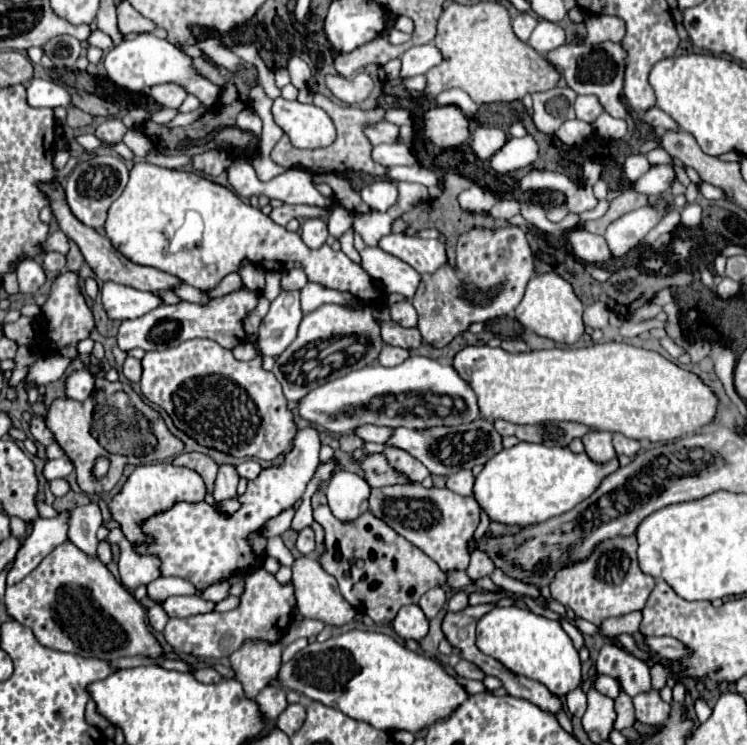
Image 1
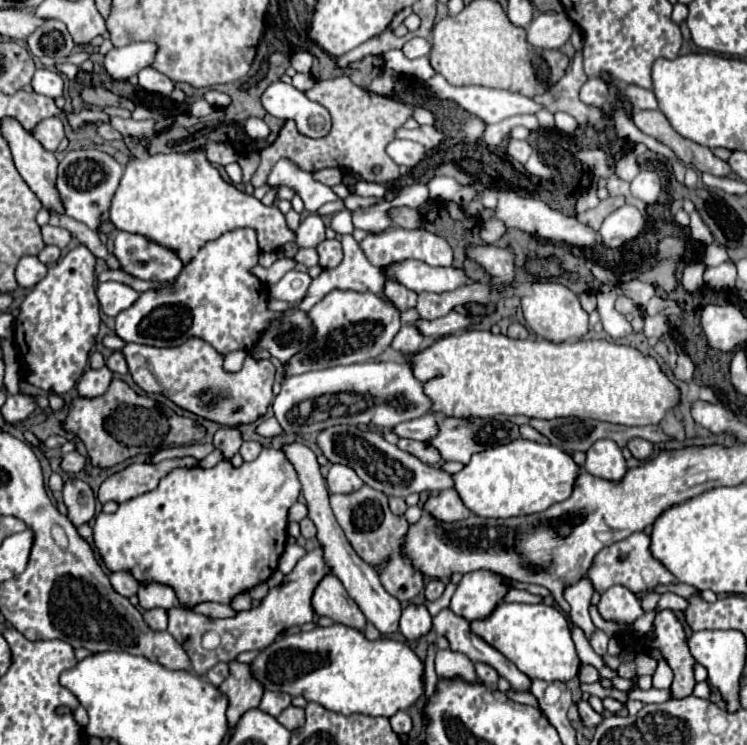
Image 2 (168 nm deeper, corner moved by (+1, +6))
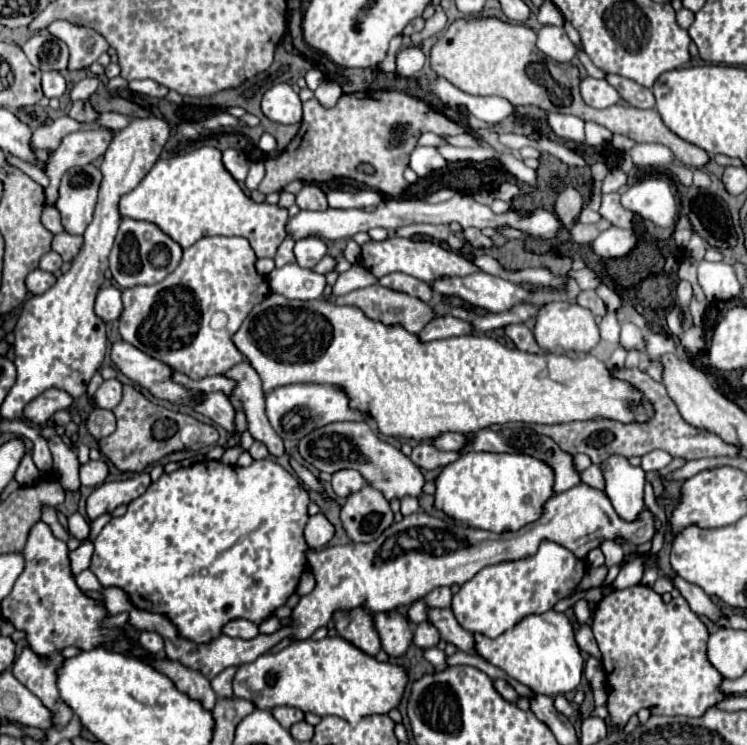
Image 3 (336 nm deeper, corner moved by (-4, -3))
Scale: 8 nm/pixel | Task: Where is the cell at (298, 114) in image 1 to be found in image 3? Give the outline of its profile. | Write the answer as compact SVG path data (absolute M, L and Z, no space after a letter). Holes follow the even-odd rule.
M289 84L271 86L261 98L263 114L279 124L301 122L301 100L299 94Z

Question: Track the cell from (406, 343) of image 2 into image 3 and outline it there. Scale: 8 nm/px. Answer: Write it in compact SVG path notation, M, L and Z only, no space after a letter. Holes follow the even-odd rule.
M451 314L443 316L443 318L435 318L433 322L429 322L421 332L419 338L423 342L431 342L437 338L451 338L451 336L463 336L463 334L471 334L473 326L469 320L461 320L455 318Z

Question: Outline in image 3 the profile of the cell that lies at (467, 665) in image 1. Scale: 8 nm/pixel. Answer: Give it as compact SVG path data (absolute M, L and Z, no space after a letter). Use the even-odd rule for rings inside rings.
M495 680L495 688L497 688L497 692L499 692L505 700L509 700L509 702L517 702L517 700L519 700L517 692L513 690L513 686L511 686L507 680Z

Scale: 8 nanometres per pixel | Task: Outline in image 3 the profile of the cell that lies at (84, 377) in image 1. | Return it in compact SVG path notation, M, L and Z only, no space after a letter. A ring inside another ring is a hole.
M105 380L95 394L95 406L113 410L121 402L121 388L123 384L119 380Z

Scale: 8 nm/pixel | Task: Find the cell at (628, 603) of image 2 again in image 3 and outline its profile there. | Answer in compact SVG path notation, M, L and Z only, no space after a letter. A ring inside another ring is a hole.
M643 584L611 590L597 604L591 628L609 688L609 724L615 728L623 728L641 708L651 710L653 716L697 718L731 696L719 690L723 676L707 658L709 630L683 596L663 602L653 588Z

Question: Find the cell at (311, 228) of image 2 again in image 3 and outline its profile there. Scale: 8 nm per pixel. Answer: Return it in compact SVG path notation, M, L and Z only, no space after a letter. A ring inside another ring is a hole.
M303 238L295 242L295 262L303 268L313 268L327 252L321 238Z

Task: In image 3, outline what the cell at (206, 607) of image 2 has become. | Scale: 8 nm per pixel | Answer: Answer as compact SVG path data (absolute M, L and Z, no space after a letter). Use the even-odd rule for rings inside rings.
M231 620L229 624L225 624L223 634L231 636L231 638L251 640L251 638L255 638L259 634L259 628L253 622L249 622L249 620Z

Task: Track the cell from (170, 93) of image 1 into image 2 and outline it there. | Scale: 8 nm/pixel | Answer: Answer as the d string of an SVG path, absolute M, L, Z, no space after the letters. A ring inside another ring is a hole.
M148 67L148 69L142 69L138 73L138 83L140 87L144 87L146 91L150 93L160 93L160 95L170 95L172 89L174 89L174 83L164 75L164 73L158 73L156 69Z

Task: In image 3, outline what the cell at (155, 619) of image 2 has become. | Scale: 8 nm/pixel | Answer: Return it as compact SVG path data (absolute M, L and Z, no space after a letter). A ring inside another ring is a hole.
M141 632L139 644L141 644L147 652L151 652L151 654L163 652L163 638L161 638L159 634L155 634L155 632Z

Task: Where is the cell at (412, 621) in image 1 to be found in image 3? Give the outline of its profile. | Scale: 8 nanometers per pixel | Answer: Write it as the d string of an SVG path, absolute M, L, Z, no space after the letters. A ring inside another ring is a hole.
M421 622L417 628L415 628L415 636L413 636L413 644L419 646L419 648L433 648L437 646L441 640L437 628L429 622Z

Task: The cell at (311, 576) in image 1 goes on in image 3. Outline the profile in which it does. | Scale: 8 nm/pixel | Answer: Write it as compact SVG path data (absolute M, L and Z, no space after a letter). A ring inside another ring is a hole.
M355 608L347 614L337 612L335 614L335 628L343 640L351 642L353 646L357 646L359 650L363 650L369 656L377 656L377 652L381 650L373 614L365 608Z

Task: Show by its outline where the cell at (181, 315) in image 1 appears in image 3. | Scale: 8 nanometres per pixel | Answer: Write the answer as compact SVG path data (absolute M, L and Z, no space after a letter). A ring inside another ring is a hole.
M201 238L199 242L195 242L195 246L183 250L179 266L163 282L123 290L123 314L119 318L119 332L123 340L133 344L147 356L167 364L171 370L187 374L191 380L221 374L231 366L243 362L245 356L235 348L231 336L239 330L251 308L259 304L269 292L267 280L255 272L255 260L255 252L245 238Z

